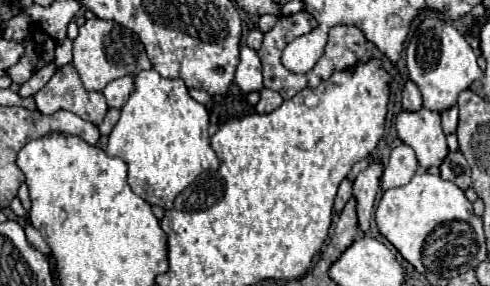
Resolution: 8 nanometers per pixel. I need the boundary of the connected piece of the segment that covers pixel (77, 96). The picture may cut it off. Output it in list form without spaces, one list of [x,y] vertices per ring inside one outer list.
[[[73,64],[61,66],[33,98],[41,114],[69,110],[79,118],[93,122],[95,126],[99,126],[107,114],[107,102],[103,92],[85,90]]]

